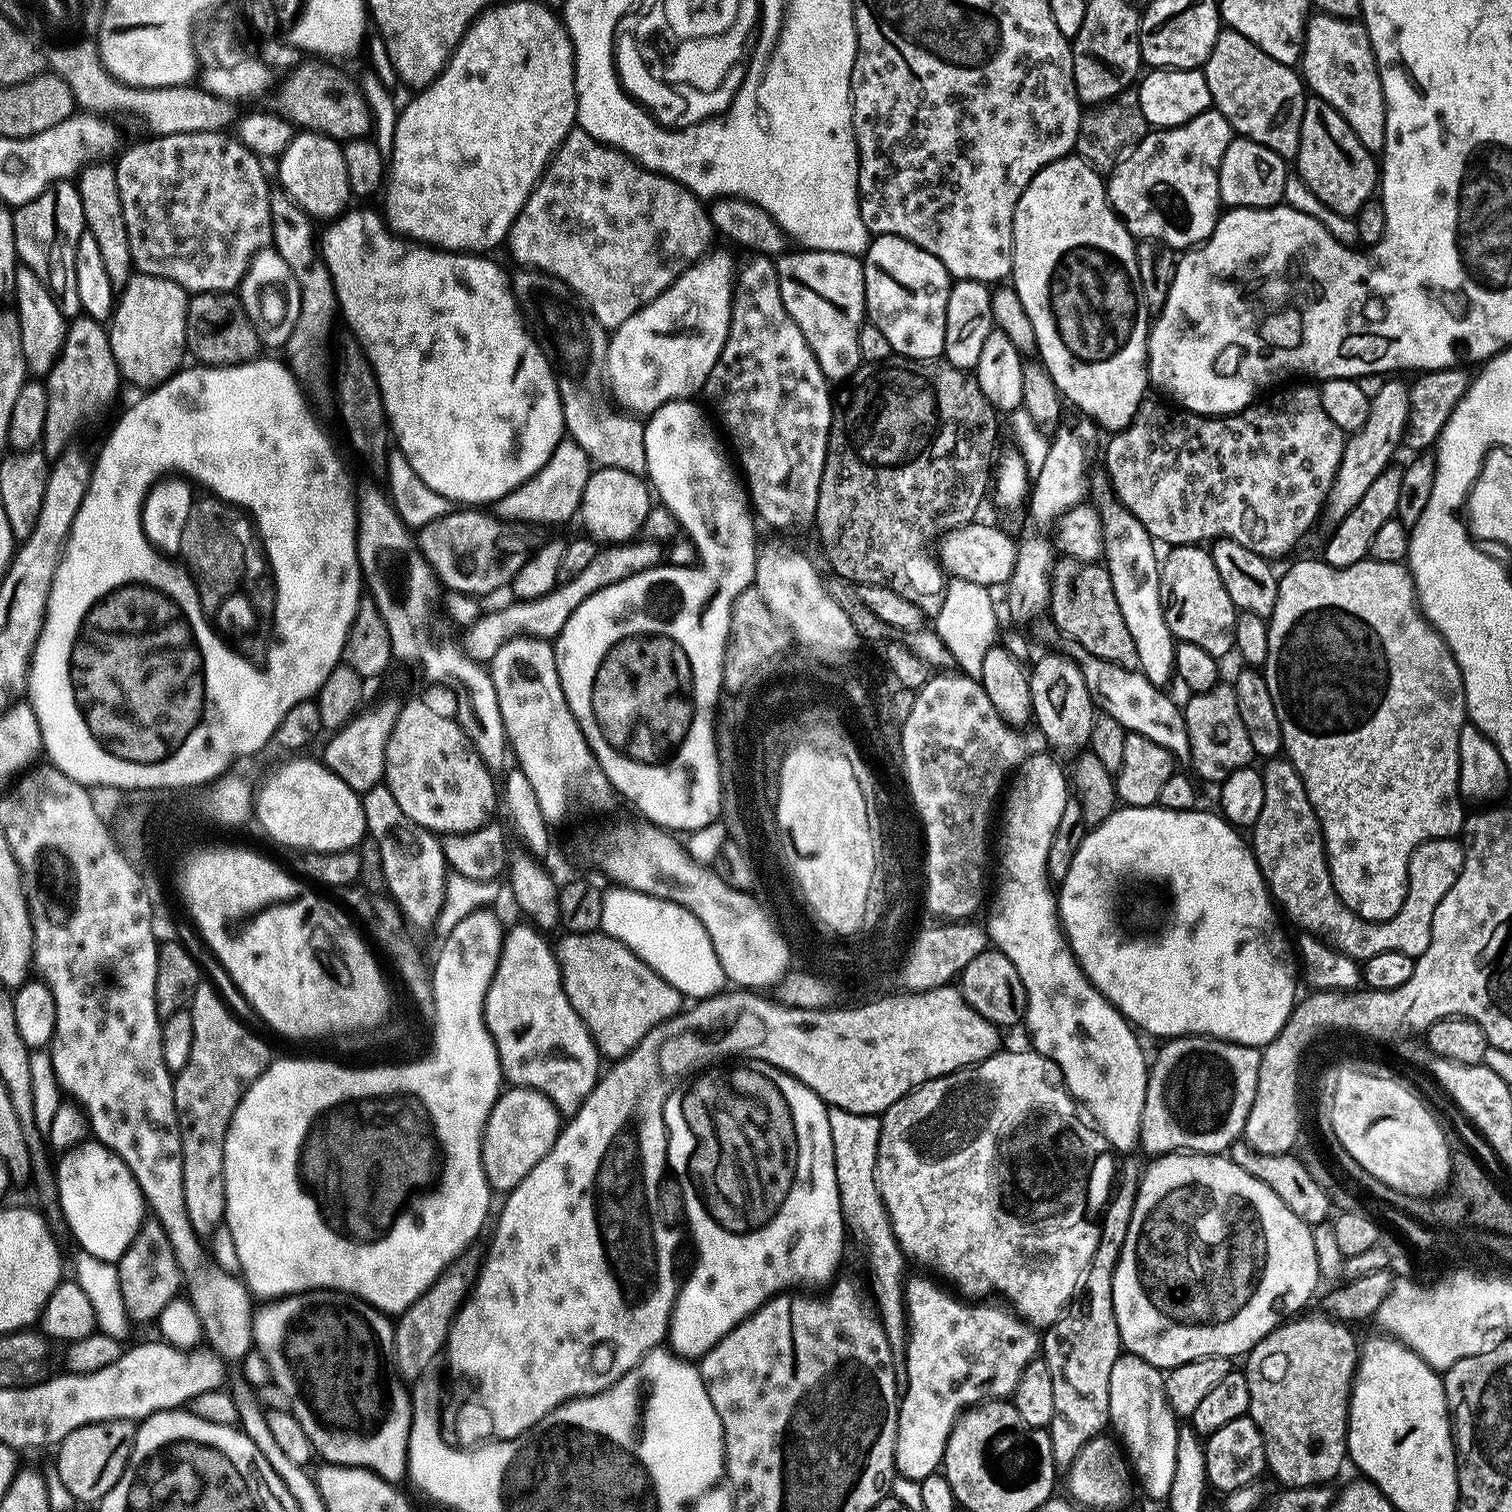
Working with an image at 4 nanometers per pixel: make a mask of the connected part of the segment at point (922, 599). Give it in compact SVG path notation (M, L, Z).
M900 358L893 362L885 362L865 378L860 384L860 389L852 396L848 404L848 413L844 421L839 421L838 431L835 433L833 443L826 450L824 469L822 470L822 482L818 490L818 506L816 507L815 527L820 527L820 544L824 547L824 556L834 571L840 572L844 580L849 580L852 586L862 584L881 584L894 594L902 594L906 602L914 602L920 613L925 618L934 618L942 609L946 576L939 563L927 552L924 547L932 535L949 532L951 528L961 528L963 524L973 523L977 519L976 511L984 500L984 495L990 492L990 477L994 472L994 456L992 451L996 448L996 416L997 409L982 394L980 383L975 375L969 374L963 368L956 368L953 364L939 360L910 360Z

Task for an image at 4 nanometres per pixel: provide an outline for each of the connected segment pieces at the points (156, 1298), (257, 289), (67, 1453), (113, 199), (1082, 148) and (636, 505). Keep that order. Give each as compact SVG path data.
M145 1222L127 1244L128 1249L121 1254L116 1264L123 1305L128 1311L129 1321L155 1321L165 1306L177 1299L182 1292L180 1267L168 1231L158 1222Z
M269 246L252 255L240 281L238 295L254 330L260 336L261 345L265 349L283 349L294 330L294 322L298 322L300 287L298 282L294 282L294 274L290 274L290 266L282 262L275 248Z
M99 1420L93 1424L82 1426L78 1430L74 1430L70 1434L66 1434L66 1438L61 1440L56 1452L56 1476L58 1484L65 1488L74 1498L76 1502L82 1502L95 1505L104 1499L104 1495L112 1489L118 1482L118 1478L122 1478L122 1474L128 1465L128 1459L132 1453L132 1447L136 1441L137 1425L130 1420Z
M108 162L89 164L87 168L80 169L75 186L82 202L85 229L92 235L94 242L98 242L102 266L106 266L106 274L113 289L123 290L134 274L134 265L130 254L130 238L126 234L126 218L122 214L122 198L118 194L115 167Z
M1139 91L1120 92L1113 100L1089 107L1081 115L1080 133L1076 135L1074 152L1097 172L1108 174L1147 138L1149 131L1150 126L1142 114Z
M597 467L589 471L586 490L582 490L578 520L584 523L583 531L601 545L622 544L641 531L647 512L653 505L653 493L641 477L626 470Z

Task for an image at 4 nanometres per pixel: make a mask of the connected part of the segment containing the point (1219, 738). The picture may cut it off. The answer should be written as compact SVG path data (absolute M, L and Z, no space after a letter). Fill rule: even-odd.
M1217 683L1209 692L1189 695L1188 705L1185 703L1182 708L1188 731L1187 759L1192 760L1191 771L1201 781L1222 782L1230 773L1249 767L1254 760L1248 731L1238 714L1235 689L1231 683L1224 683Z

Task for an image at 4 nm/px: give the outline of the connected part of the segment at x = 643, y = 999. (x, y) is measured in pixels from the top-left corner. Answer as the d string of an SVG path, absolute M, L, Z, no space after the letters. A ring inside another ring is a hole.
M603 931L569 932L561 935L560 945L555 945L556 960L560 964L560 980L564 983L564 993L578 1018L588 1028L592 1041L601 1057L619 1058L635 1050L638 1042L662 1022L666 1022L682 1008L680 991L660 975L644 960L635 956L628 947Z

